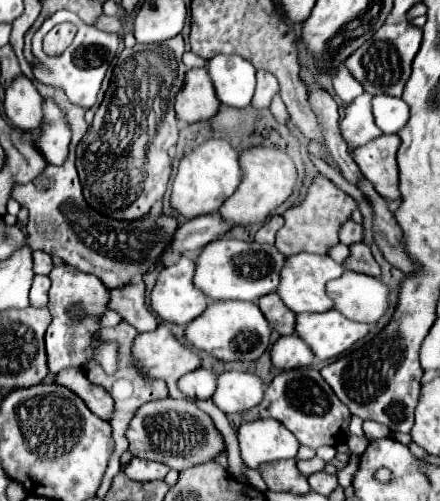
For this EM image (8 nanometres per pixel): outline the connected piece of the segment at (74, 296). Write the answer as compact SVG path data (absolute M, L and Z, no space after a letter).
M55 265L49 273L49 279L49 311L53 315L53 321L45 335L49 371L57 375L63 369L81 369L89 361L95 361L105 369L105 373L113 375L119 367L119 345L115 341L105 341L99 337L101 317L105 315L105 311L109 311L111 291L99 277L87 275L71 265Z

